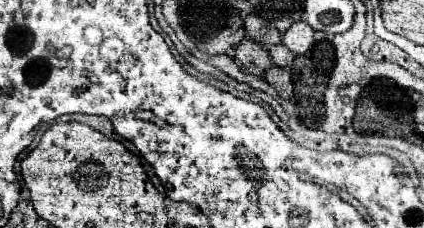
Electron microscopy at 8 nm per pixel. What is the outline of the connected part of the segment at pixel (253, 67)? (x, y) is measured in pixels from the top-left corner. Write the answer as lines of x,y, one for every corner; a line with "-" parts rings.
248,37
234,49
234,61
240,67
240,71
256,77
264,77
266,69
272,67
272,59
268,55
268,49
264,45
258,45
256,41
250,41

